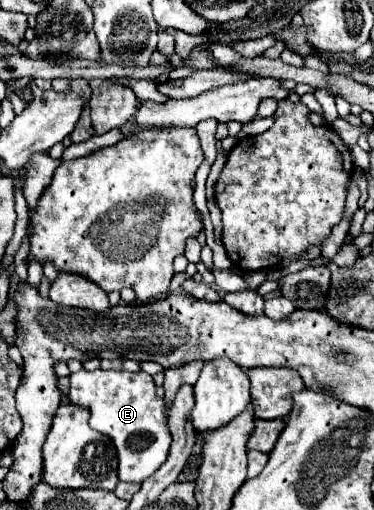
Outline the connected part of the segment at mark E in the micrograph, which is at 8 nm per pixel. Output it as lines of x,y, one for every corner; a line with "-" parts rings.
81,369
77,373
71,373
71,389
67,397
73,405
87,407
91,413
89,425
113,441
117,449
121,481
143,483
143,479
151,477
157,467
165,463
171,445
171,433
167,431
163,399
157,397
151,375
143,371
127,373

